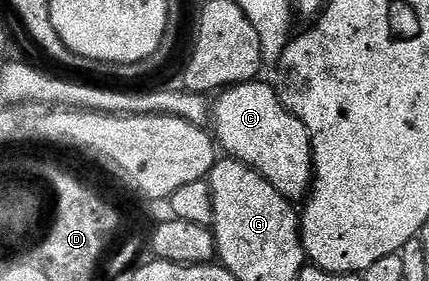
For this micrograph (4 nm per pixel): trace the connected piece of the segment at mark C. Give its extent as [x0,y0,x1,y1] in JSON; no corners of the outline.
[212,79,314,203]

